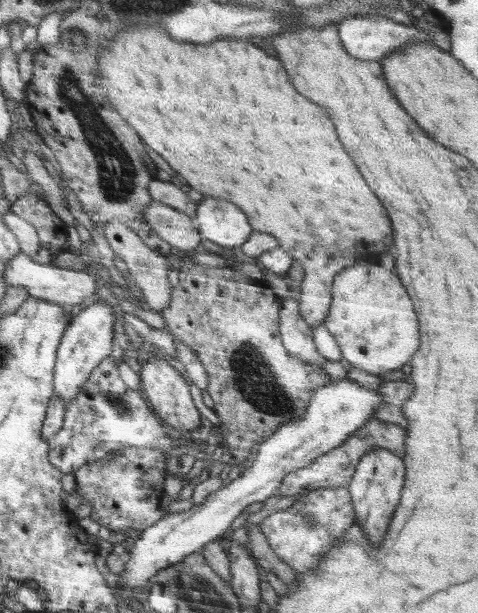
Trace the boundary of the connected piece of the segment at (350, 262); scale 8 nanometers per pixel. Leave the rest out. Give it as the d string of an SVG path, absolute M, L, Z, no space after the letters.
M159 25L153 27L135 27L127 29L121 35L117 35L109 47L100 46L101 56L99 59L101 77L105 78L105 89L108 89L109 101L113 102L117 110L123 114L123 117L133 129L137 130L140 137L144 139L145 144L149 145L154 152L157 152L169 165L173 171L177 171L187 183L209 195L209 197L221 197L227 201L233 201L235 205L241 205L245 213L249 213L249 221L253 221L253 229L261 233L269 233L279 241L279 248L285 250L294 261L297 261L301 267L304 267L304 278L301 284L301 295L299 297L299 309L303 320L313 327L324 323L331 311L332 292L331 284L336 276L346 267L353 266L359 259L367 259L369 255L381 255L389 251L393 245L393 229L391 221L387 217L387 209L379 203L379 199L373 195L373 191L367 187L365 179L353 165L351 157L345 153L343 145L337 139L333 123L327 119L325 109L319 105L311 103L303 95L295 93L284 65L279 63L279 59L269 57L265 51L244 38L228 38L205 45L193 45L193 43L175 43Z

